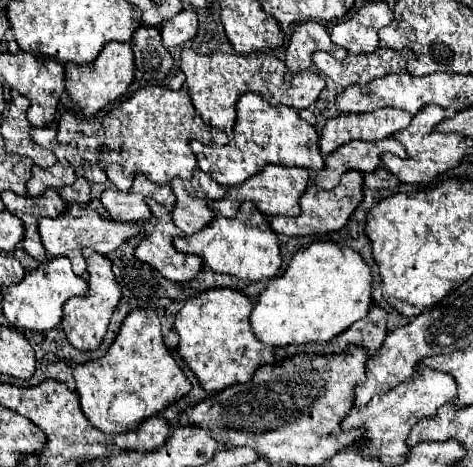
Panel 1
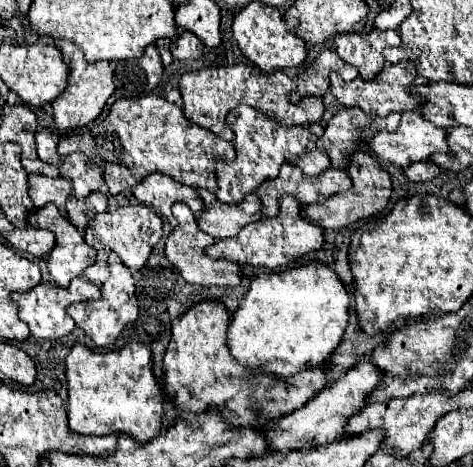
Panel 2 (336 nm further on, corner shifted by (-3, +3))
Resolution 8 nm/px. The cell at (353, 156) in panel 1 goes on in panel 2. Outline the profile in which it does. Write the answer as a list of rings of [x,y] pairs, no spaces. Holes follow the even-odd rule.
[[[403,111],[401,113],[401,127],[393,133],[389,131],[381,131],[377,133],[373,139],[367,141],[369,149],[375,153],[375,157],[383,163],[391,163],[391,165],[397,165],[397,167],[407,167],[415,161],[423,161],[435,153],[447,153],[451,155],[451,149],[445,141],[445,129],[441,127],[435,127],[431,121],[425,121],[417,111]]]

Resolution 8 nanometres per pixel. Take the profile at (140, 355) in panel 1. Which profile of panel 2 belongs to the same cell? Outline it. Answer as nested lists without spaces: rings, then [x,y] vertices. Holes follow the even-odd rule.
[[[77,343],[65,359],[69,389],[69,427],[79,435],[127,433],[149,441],[161,431],[163,391],[153,375],[153,353],[147,345],[129,343],[115,353],[97,355]]]

